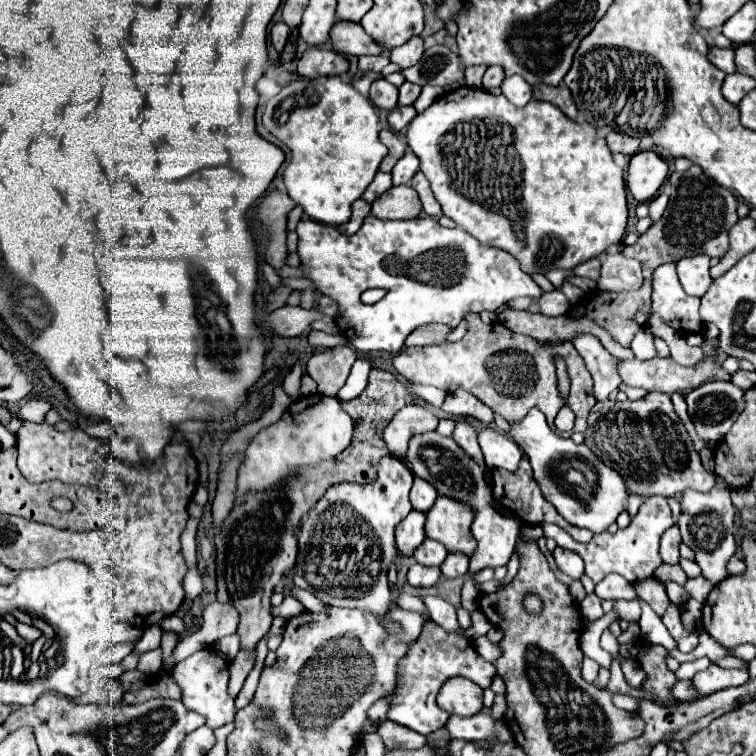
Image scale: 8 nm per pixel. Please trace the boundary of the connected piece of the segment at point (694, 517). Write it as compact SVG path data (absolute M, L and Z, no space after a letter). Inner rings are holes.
M714 487L708 493L700 493L688 489L684 491L680 503L682 503L682 515L680 515L682 519L678 519L678 527L682 533L682 541L694 551L696 563L702 569L702 577L706 577L712 585L716 585L728 577L726 563L736 551L736 541L734 541L736 507L730 501L730 491Z

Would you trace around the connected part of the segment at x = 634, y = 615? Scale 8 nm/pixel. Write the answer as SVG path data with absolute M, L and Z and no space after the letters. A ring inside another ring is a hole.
M632 599L632 601L616 601L614 603L614 611L618 613L620 619L638 621L640 619L640 601L638 599Z

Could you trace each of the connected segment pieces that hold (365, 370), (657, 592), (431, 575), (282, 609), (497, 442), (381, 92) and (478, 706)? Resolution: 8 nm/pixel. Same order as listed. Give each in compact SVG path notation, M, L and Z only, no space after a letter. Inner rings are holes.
M358 357L356 359L356 363L354 363L354 367L352 367L348 379L346 379L346 383L344 383L344 387L338 391L338 399L340 401L354 399L354 397L358 397L364 391L366 383L368 383L370 369L372 369L372 363L374 361L366 359L366 357Z
M648 577L648 579L642 579L640 583L636 583L634 589L636 589L638 599L644 599L646 603L650 603L650 607L652 607L658 615L664 615L664 613L666 613L666 609L668 609L668 605L670 605L670 599L668 599L668 595L666 595L662 583L658 583L656 579L650 579L650 577Z
M414 563L408 569L408 583L412 587L432 587L440 579L440 569L438 567L426 567L420 563Z
M292 595L284 597L284 601L282 601L282 605L280 605L278 609L272 609L272 613L278 613L278 615L282 615L282 617L286 617L286 619L298 617L298 615L302 615L304 611L306 611L304 605L302 605L298 599L294 599Z
M486 427L478 431L478 443L484 453L484 463L490 469L506 469L506 471L516 471L518 463L522 459L520 447L504 435L502 431L494 427Z
M378 77L370 87L370 101L380 109L394 109L398 105L398 87L390 85L384 77Z
M452 677L448 679L436 699L438 707L450 715L470 717L482 711L482 687L472 683L470 679Z

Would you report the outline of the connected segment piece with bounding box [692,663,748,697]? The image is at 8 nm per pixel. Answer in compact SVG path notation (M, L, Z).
M712 663L708 669L694 675L694 687L698 689L700 697L708 695L712 691L720 691L732 685L744 685L748 681L748 671L742 669L722 669L716 663Z

